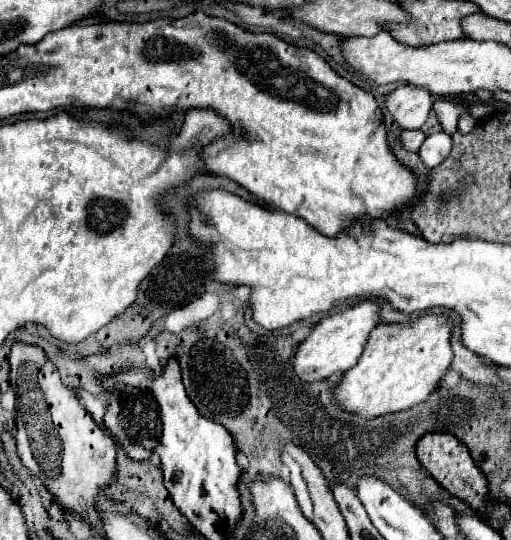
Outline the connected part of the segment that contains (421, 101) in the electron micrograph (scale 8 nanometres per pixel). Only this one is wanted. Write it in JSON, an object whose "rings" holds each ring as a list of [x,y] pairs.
{"rings":[[[398,86],[386,96],[386,110],[404,130],[418,130],[432,110],[432,94],[418,86]]]}

